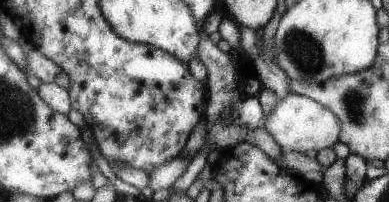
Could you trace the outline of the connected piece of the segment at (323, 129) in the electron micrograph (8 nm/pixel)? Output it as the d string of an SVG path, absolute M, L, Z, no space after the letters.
M295 93L277 100L274 110L266 116L263 127L274 134L284 149L310 154L334 147L340 141L342 122L335 111L308 96Z

